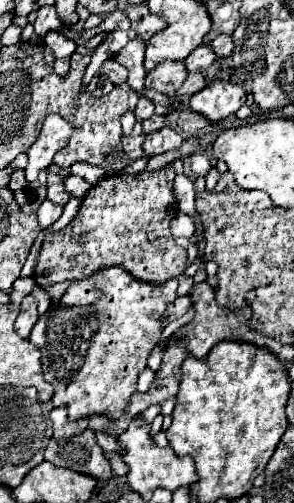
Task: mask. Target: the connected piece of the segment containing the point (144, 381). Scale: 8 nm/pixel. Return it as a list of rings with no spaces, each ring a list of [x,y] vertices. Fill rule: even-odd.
[[[146,368],[138,378],[138,392],[148,392],[156,384],[156,372]]]

